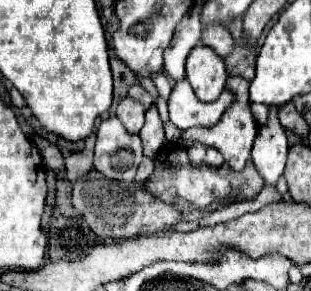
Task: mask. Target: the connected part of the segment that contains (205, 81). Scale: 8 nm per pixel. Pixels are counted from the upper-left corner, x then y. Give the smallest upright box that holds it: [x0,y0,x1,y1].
[186,45,228,103]

